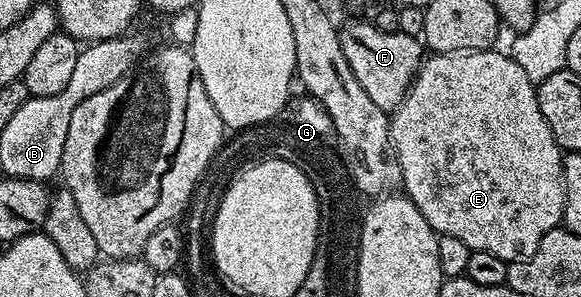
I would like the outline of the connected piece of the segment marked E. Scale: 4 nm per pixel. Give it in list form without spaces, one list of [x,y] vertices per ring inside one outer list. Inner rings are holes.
[[[496,48],[474,49],[472,53],[433,53],[421,62],[413,84],[409,86],[401,104],[392,110],[389,119],[389,130],[393,140],[393,150],[399,159],[401,182],[404,196],[419,207],[423,219],[438,235],[455,235],[463,239],[471,251],[491,251],[491,255],[499,255],[504,261],[518,261],[524,257],[535,255],[535,247],[547,235],[547,231],[558,228],[565,216],[565,162],[563,150],[558,145],[551,127],[547,127],[547,119],[543,119],[543,111],[539,111],[537,85],[527,77],[525,71],[508,52],[497,53]]]

